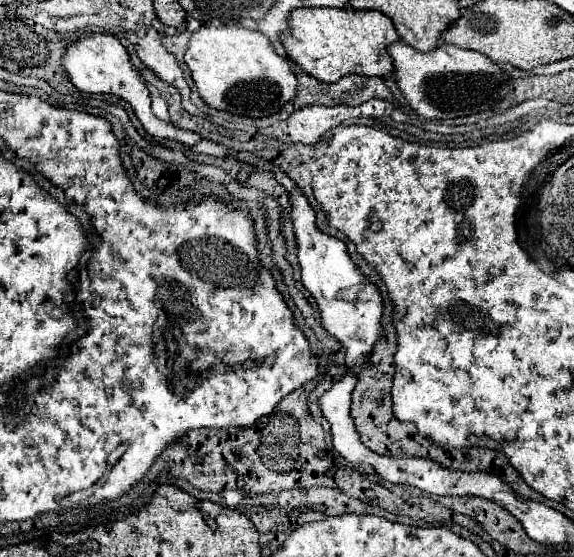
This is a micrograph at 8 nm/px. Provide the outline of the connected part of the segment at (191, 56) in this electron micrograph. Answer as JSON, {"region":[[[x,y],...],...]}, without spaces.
{"region":[[[242,26],[198,28],[188,40],[184,62],[192,72],[200,98],[208,106],[250,118],[262,118],[278,112],[294,98],[298,84],[288,60],[274,52],[270,40],[258,30]]]}

